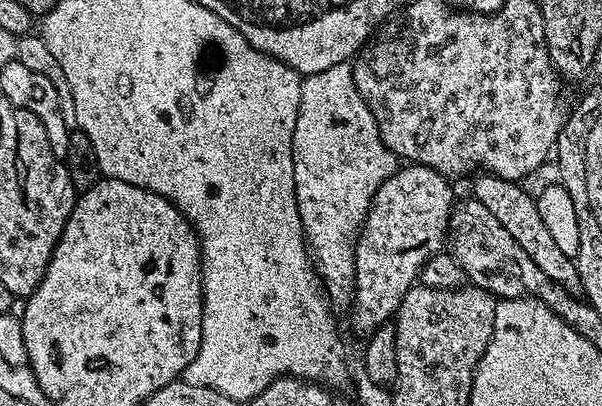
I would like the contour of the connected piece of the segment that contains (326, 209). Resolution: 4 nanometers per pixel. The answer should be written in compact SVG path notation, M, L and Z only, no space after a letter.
M349 61L339 63L335 67L327 67L327 71L308 74L308 76L302 80L299 115L297 116L295 135L293 136L293 162L295 163L295 195L297 196L297 206L299 207L299 215L301 216L303 231L305 232L305 243L311 250L311 260L316 268L317 276L321 278L324 288L327 290L327 296L334 306L348 306L353 300L355 245L357 243L357 236L361 234L361 224L365 222L365 216L368 215L371 203L375 199L375 193L379 191L381 184L393 173L396 173L399 168L398 157L387 148L379 135L379 127L377 126L375 115L371 115L371 107L367 107L363 95L359 95L359 91L355 87L353 67Z

